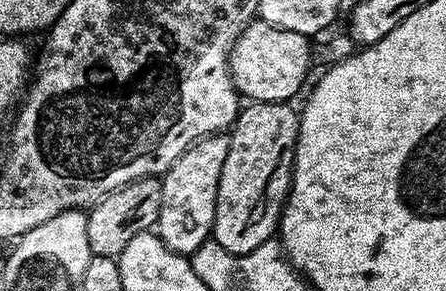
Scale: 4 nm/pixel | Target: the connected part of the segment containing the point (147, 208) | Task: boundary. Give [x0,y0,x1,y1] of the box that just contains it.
[86,177,161,258]

